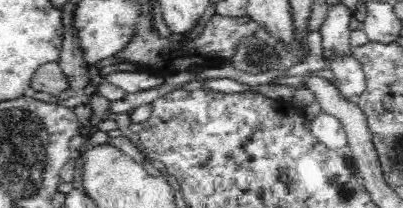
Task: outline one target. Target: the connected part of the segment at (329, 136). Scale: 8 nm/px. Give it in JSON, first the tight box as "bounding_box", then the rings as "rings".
{"bounding_box":[309,111,347,151],"rings":[[[321,111],[314,119],[311,120],[309,127],[312,135],[326,147],[334,150],[344,151],[347,146],[347,133],[341,122],[324,111]]]}

